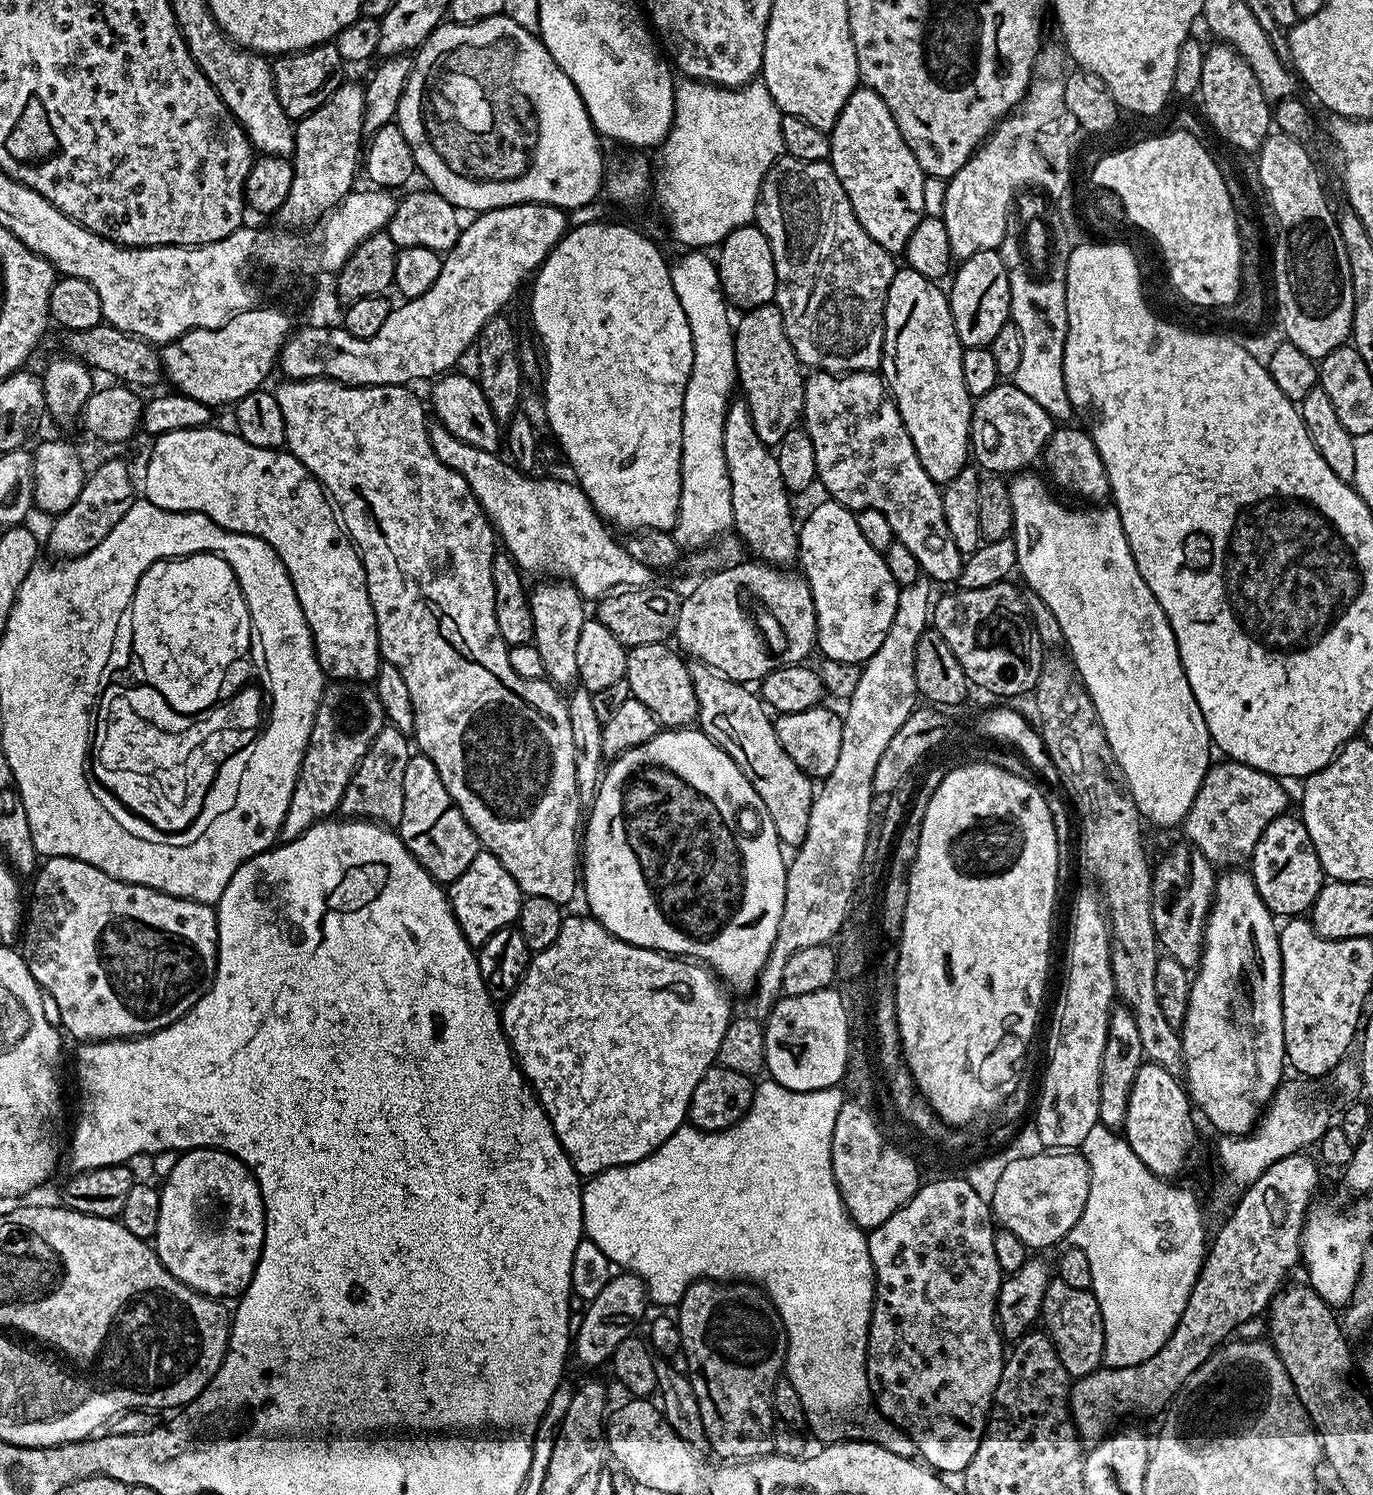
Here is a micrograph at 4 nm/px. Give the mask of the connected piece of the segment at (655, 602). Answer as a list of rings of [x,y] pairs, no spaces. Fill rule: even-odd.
[[[628,586],[623,590],[613,590],[607,596],[600,597],[595,605],[595,619],[602,622],[602,626],[606,626],[606,630],[610,630],[610,634],[614,634],[614,638],[618,638],[618,642],[622,642],[624,647],[637,648],[638,646],[646,646],[647,644],[662,644],[673,639],[676,623],[678,622],[678,610],[680,609],[681,593],[676,593],[672,588],[656,588],[657,586]]]

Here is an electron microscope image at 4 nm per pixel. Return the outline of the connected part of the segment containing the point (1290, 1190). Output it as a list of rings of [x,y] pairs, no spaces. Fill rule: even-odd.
[[[1296,1152],[1292,1156],[1287,1156],[1278,1162],[1274,1162],[1274,1166],[1270,1166],[1270,1170],[1266,1170],[1266,1174],[1262,1174],[1262,1178],[1258,1178],[1254,1181],[1254,1183],[1252,1183],[1251,1186],[1249,1186],[1248,1189],[1246,1189],[1245,1192],[1243,1192],[1235,1201],[1234,1207],[1236,1207],[1236,1209],[1229,1214],[1228,1221],[1226,1221],[1225,1224],[1217,1230],[1216,1237],[1214,1237],[1213,1240],[1211,1237],[1210,1247],[1207,1249],[1204,1264],[1200,1267],[1200,1276],[1196,1279],[1194,1286],[1190,1290],[1190,1298],[1182,1310],[1182,1314],[1180,1315],[1175,1329],[1173,1330],[1170,1338],[1163,1344],[1162,1347],[1159,1348],[1157,1352],[1155,1352],[1155,1354],[1153,1354],[1150,1358],[1143,1360],[1141,1363],[1131,1364],[1126,1367],[1109,1368],[1107,1366],[1101,1366],[1092,1371],[1090,1374],[1079,1377],[1071,1385],[1068,1402],[1072,1413],[1073,1424],[1076,1425],[1077,1435],[1080,1436],[1083,1441],[1095,1442],[1103,1439],[1103,1436],[1108,1430],[1106,1429],[1106,1426],[1110,1417],[1116,1418],[1123,1413],[1130,1414],[1132,1412],[1154,1414],[1160,1411],[1161,1413],[1168,1404],[1171,1403],[1173,1397],[1177,1395],[1180,1388],[1188,1380],[1190,1374],[1193,1373],[1194,1370],[1198,1370],[1198,1366],[1200,1366],[1202,1362],[1208,1360],[1216,1349],[1221,1347],[1221,1345],[1223,1345],[1225,1341],[1233,1335],[1231,1332],[1234,1331],[1239,1324],[1244,1324],[1247,1320],[1254,1319],[1259,1312],[1261,1315],[1261,1313],[1267,1309],[1268,1305],[1271,1304],[1273,1298],[1276,1296],[1276,1293],[1281,1291],[1282,1285],[1285,1283],[1283,1280],[1287,1278],[1288,1271],[1290,1271],[1295,1264],[1297,1267],[1302,1260],[1300,1255],[1300,1239],[1302,1238],[1302,1230],[1304,1229],[1304,1220],[1308,1217],[1308,1209],[1311,1208],[1314,1203],[1314,1197],[1312,1197],[1312,1195],[1315,1194],[1316,1183],[1320,1180],[1320,1172],[1316,1169],[1316,1166],[1318,1167],[1317,1161],[1315,1159],[1313,1160],[1314,1161],[1312,1161],[1311,1158],[1308,1157],[1308,1154],[1305,1154],[1304,1152]]]

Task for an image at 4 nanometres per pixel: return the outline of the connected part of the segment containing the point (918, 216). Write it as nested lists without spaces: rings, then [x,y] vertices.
[[[860,86],[850,94],[846,106],[842,106],[842,114],[838,114],[838,122],[830,133],[832,155],[830,163],[834,174],[838,174],[838,182],[842,182],[842,190],[846,190],[846,198],[850,198],[850,206],[854,206],[854,214],[858,222],[862,222],[862,230],[878,242],[887,252],[903,253],[906,242],[910,242],[910,234],[914,234],[914,226],[924,219],[924,182],[925,175],[918,166],[918,158],[906,146],[886,102],[874,90]]]

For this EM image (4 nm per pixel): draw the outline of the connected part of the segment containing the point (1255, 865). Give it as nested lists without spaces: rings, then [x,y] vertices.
[[[1285,814],[1274,818],[1274,822],[1270,822],[1266,830],[1262,830],[1262,838],[1258,838],[1250,854],[1254,886],[1262,902],[1266,902],[1272,915],[1277,918],[1296,918],[1307,913],[1316,900],[1320,887],[1326,883],[1318,854],[1314,850],[1314,842],[1310,842],[1310,834],[1303,819],[1293,816]]]

